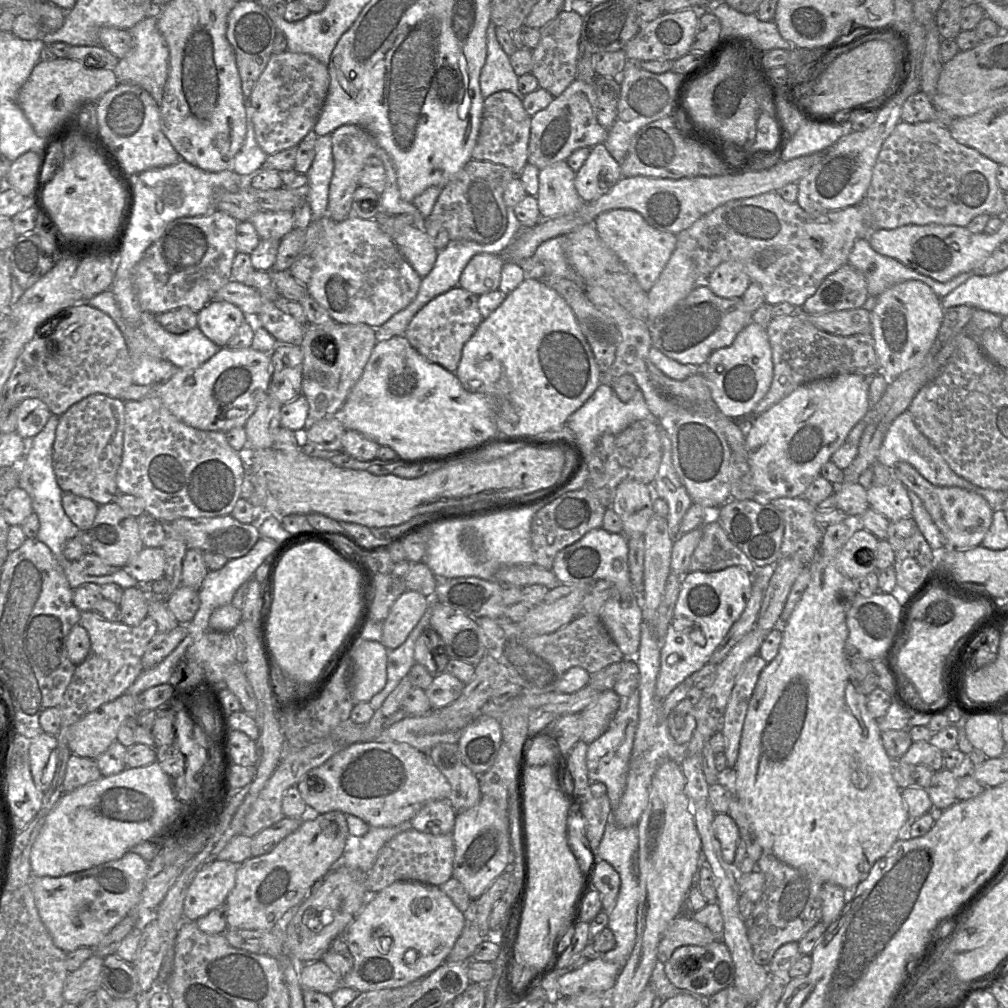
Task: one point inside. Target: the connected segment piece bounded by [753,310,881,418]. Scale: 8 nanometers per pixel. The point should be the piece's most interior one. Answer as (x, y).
(801, 353)

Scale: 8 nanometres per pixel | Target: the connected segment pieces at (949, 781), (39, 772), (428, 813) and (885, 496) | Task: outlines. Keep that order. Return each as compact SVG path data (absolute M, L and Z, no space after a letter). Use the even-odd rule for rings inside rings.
M942 769L934 772L928 788L924 788L933 804L934 812L941 812L956 801L958 772Z
M42 733L31 740L30 768L38 789L45 792L50 787L57 768L57 738Z
M447 800L426 803L410 820L412 828L418 832L444 835L453 832L456 811Z
M898 479L887 485L872 485L866 492L869 507L889 522L911 516L912 505L908 490Z

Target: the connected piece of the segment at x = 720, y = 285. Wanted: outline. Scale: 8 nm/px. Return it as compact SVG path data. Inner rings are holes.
M737 261L722 262L705 281L711 291L722 298L742 297L751 282L744 266Z

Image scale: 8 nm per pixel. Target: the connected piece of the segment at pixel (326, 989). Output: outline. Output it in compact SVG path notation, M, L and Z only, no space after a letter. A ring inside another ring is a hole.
M318 960L305 964L300 973L302 989L314 990L330 995L342 985L342 977L331 970L328 965Z

